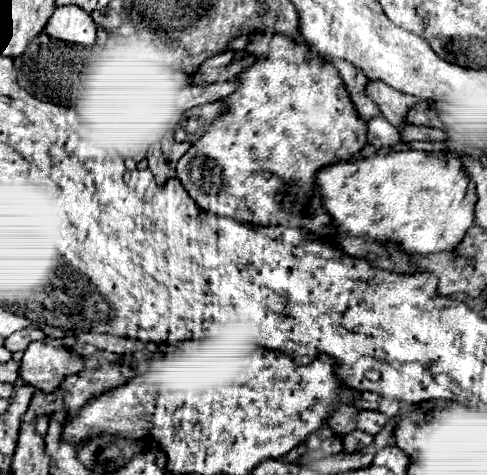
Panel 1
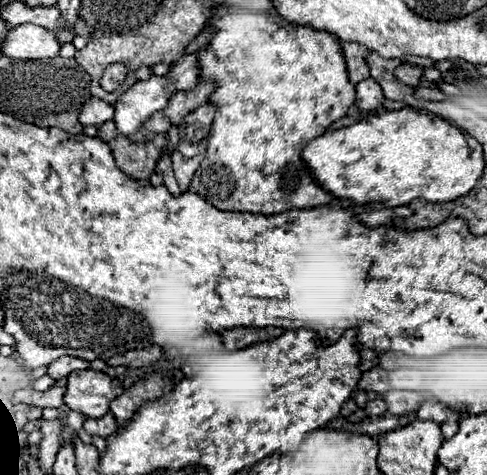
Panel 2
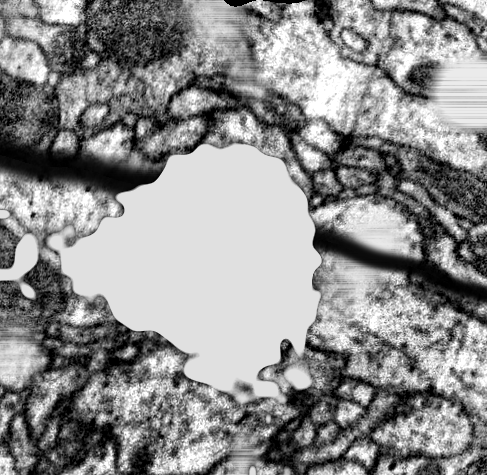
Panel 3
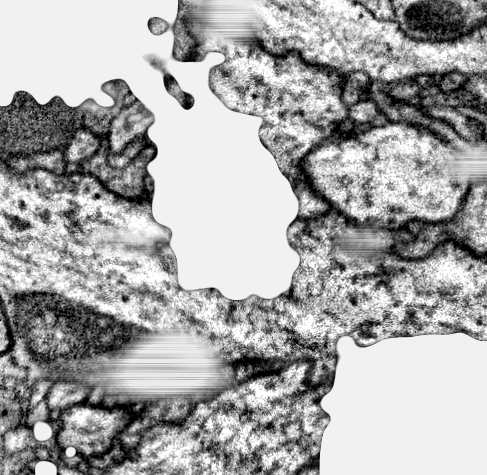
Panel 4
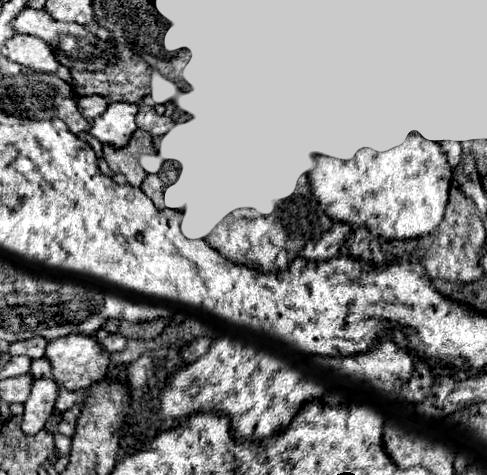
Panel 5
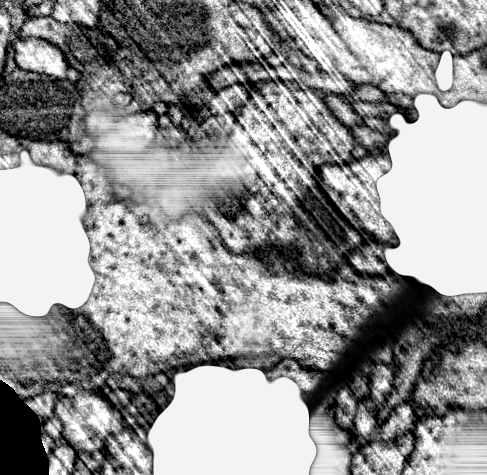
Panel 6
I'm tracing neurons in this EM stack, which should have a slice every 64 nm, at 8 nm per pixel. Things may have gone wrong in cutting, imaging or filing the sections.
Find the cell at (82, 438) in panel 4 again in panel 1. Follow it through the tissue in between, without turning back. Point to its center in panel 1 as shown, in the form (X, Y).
(45, 365)

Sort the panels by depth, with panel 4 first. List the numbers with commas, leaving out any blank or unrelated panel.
4, 2, 1, 3, 6, 5

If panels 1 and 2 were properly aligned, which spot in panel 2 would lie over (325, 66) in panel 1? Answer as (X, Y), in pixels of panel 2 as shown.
(314, 38)

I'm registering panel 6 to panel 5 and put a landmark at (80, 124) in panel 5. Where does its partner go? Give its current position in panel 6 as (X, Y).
(90, 140)

